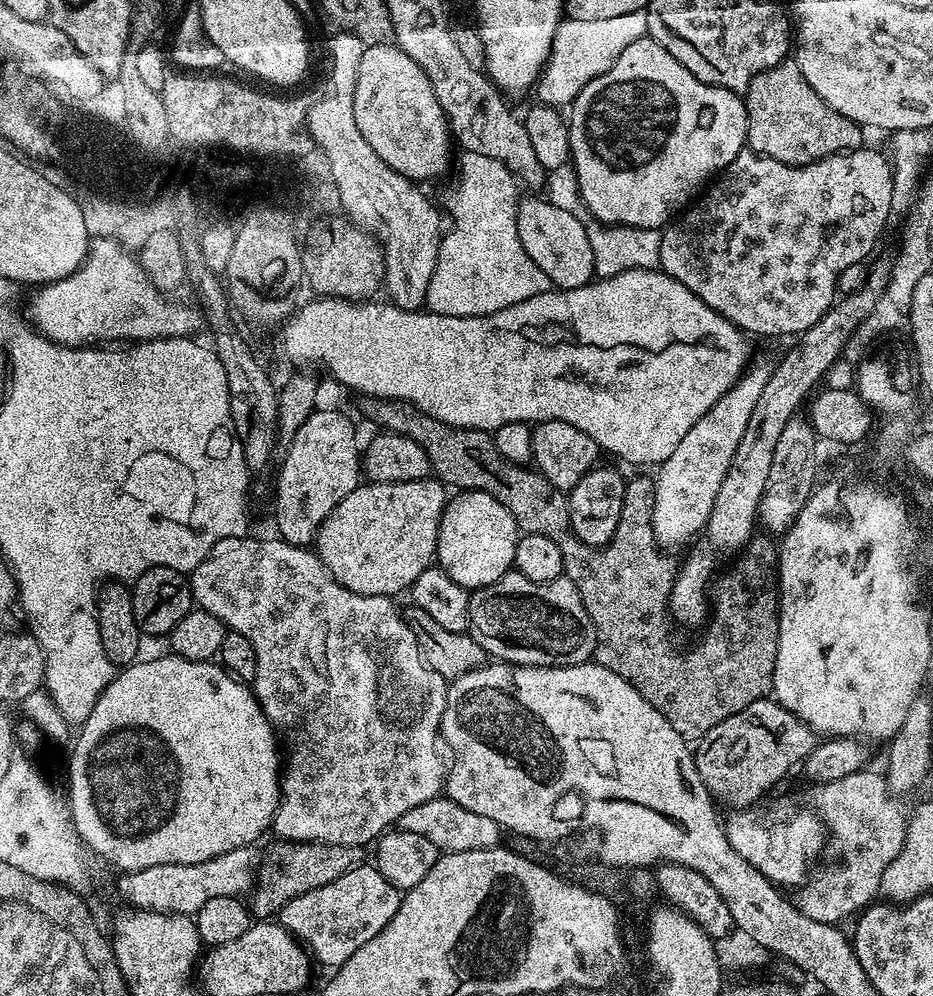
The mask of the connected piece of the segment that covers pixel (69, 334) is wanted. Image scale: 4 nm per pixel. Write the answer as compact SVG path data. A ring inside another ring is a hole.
M93 239L88 245L88 254L84 259L84 263L76 272L70 274L69 277L62 278L60 281L54 281L51 284L45 284L37 287L36 292L32 296L32 314L30 313L31 323L37 332L48 340L52 340L56 344L64 344L67 348L87 348L89 346L100 346L105 342L139 342L142 340L175 340L177 338L192 338L197 335L196 331L201 327L205 327L204 317L199 307L191 308L188 304L179 304L178 301L172 300L171 295L165 294L159 288L154 286L154 282L148 277L148 271L144 269L143 264L129 249L118 243L116 240Z

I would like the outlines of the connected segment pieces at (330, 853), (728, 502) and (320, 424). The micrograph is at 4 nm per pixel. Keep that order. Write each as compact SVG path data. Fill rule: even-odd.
M276 842L268 852L268 857L261 859L256 873L256 882L250 893L250 911L256 918L272 918L280 913L298 894L306 894L306 890L318 890L318 886L326 886L326 882L334 882L334 878L342 878L352 868L357 868L365 859L363 847L342 846L314 842Z
M886 259L872 264L868 269L867 280L862 288L854 293L843 295L828 308L810 330L801 332L795 337L792 349L779 361L775 361L770 382L762 386L762 395L754 405L750 414L750 422L746 422L746 431L742 434L742 442L738 442L738 450L718 488L718 498L714 498L714 506L710 510L710 518L704 526L702 540L705 544L696 548L684 564L679 565L676 581L668 599L670 616L677 625L703 625L710 616L710 585L713 583L712 571L716 568L716 555L719 552L736 554L747 545L754 535L752 523L755 525L760 511L760 500L766 490L766 478L770 478L770 461L774 459L774 450L778 447L778 438L786 422L797 415L800 403L817 391L818 385L825 379L828 371L841 359L844 347L859 324L868 317L875 303L885 295L891 280L892 265Z
M321 407L314 410L298 426L298 434L287 441L288 453L280 464L280 477L276 480L276 528L279 539L287 544L308 546L315 541L316 531L326 522L326 518L362 482L362 448L356 445L356 428L348 416L335 412L332 408Z

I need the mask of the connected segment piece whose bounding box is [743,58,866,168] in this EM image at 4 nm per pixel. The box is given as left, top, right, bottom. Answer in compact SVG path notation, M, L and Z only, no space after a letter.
M786 59L754 77L743 102L748 115L747 147L783 164L795 168L813 164L839 152L852 152L865 143L865 129L826 106L826 102L814 94L814 86L802 78L802 70L798 70L795 59Z

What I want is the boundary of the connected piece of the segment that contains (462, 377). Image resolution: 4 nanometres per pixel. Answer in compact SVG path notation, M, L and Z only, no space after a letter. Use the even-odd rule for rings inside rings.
M655 268L626 270L622 274L597 279L581 288L549 290L534 298L526 298L526 302L506 306L506 310L498 310L489 316L447 316L427 310L400 308L391 302L379 304L378 301L376 298L361 302L343 300L337 296L321 296L312 298L309 304L304 304L301 308L299 305L298 310L293 311L279 329L280 348L284 351L285 358L292 364L321 364L332 371L332 376L338 383L345 384L356 392L365 392L368 398L413 404L418 411L430 414L430 418L455 428L473 428L492 434L510 422L522 422L529 426L535 426L541 420L570 422L570 426L594 438L594 442L607 455L609 452L628 464L663 464L666 458L670 458L670 454L674 454L678 442L686 438L690 426L694 426L694 422L698 422L698 418L702 418L702 414L706 414L706 410L710 410L710 406L714 406L722 394L736 385L750 363L749 337L726 318L722 318L722 314L710 310L710 306L706 306L698 294L686 290L682 282Z

